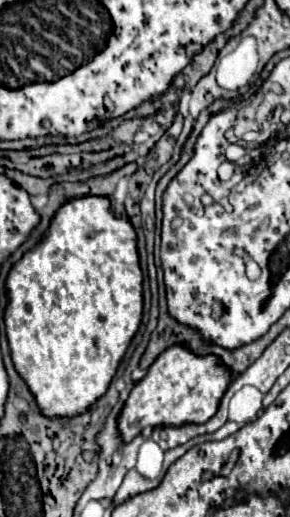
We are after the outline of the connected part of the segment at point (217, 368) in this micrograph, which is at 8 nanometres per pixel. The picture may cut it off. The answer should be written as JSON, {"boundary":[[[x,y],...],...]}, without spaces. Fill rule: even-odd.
{"boundary":[[[167,348],[147,370],[147,376],[135,384],[119,416],[119,430],[125,442],[133,440],[147,426],[183,426],[203,424],[219,410],[219,400],[229,388],[231,370],[223,368],[215,354],[195,356],[189,348]]]}

